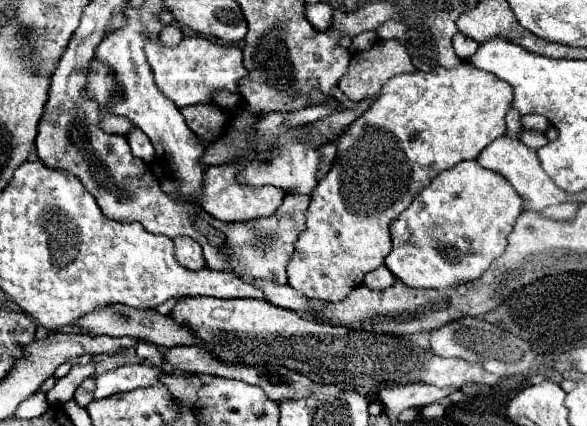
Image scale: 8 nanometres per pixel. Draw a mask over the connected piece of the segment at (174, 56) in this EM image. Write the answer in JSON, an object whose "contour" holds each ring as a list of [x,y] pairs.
{"contour":[[[144,41],[144,51],[158,89],[180,109],[186,105],[208,105],[214,101],[218,91],[238,95],[238,81],[248,75],[248,69],[242,63],[242,51],[236,45],[224,47],[212,41],[180,41],[176,47],[166,47],[160,41]]]}

